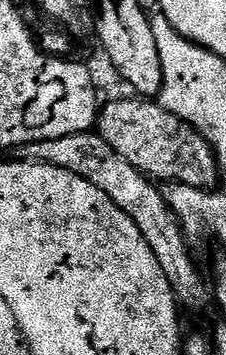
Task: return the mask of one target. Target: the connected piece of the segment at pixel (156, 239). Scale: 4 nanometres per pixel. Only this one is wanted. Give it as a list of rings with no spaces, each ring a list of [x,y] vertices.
[[[97,132],[86,134],[74,134],[73,136],[61,136],[57,140],[45,140],[34,142],[28,146],[20,146],[17,150],[20,159],[29,162],[44,162],[53,164],[53,168],[65,168],[101,188],[117,208],[124,210],[141,228],[141,236],[153,248],[153,256],[157,256],[157,264],[161,264],[161,272],[169,280],[175,297],[180,307],[191,310],[199,310],[206,302],[209,302],[209,286],[203,283],[203,276],[195,267],[195,258],[191,255],[189,239],[183,233],[183,226],[179,223],[178,216],[171,211],[164,191],[147,175],[142,174],[129,160],[125,160]]]

